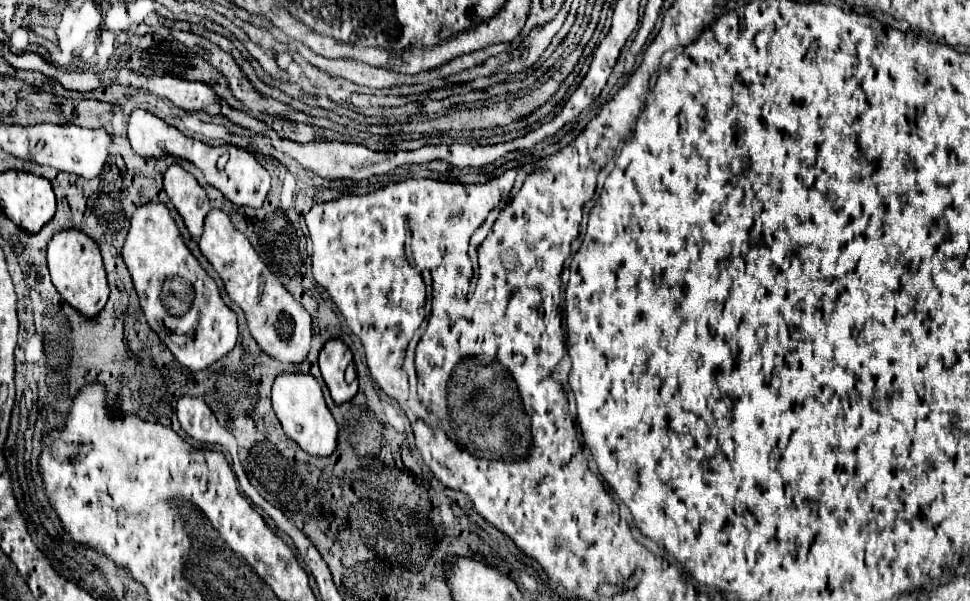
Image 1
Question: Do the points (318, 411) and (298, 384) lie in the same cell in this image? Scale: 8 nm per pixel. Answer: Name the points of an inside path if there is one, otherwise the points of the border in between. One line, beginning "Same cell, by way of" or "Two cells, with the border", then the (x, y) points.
Same cell, by way of (305, 401)

